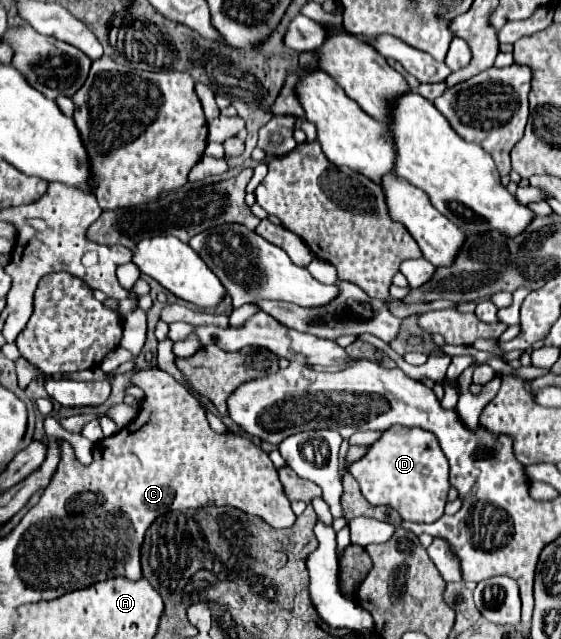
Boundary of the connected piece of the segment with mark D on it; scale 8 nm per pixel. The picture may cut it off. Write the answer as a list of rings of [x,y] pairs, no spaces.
[[[393,425],[367,447],[361,459],[349,463],[347,471],[357,479],[363,497],[371,505],[389,505],[405,521],[433,523],[443,515],[449,491],[449,463],[431,431]]]

